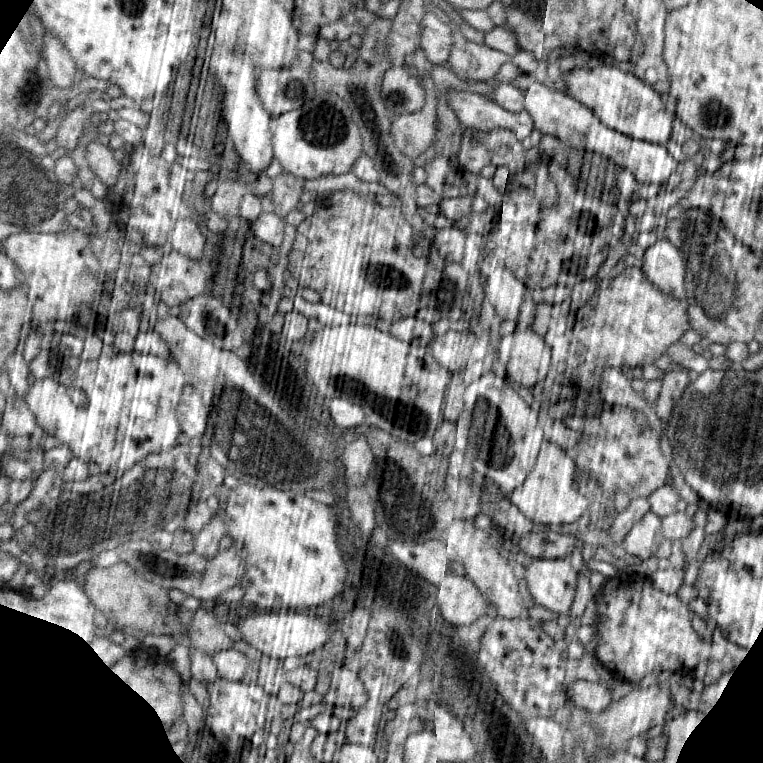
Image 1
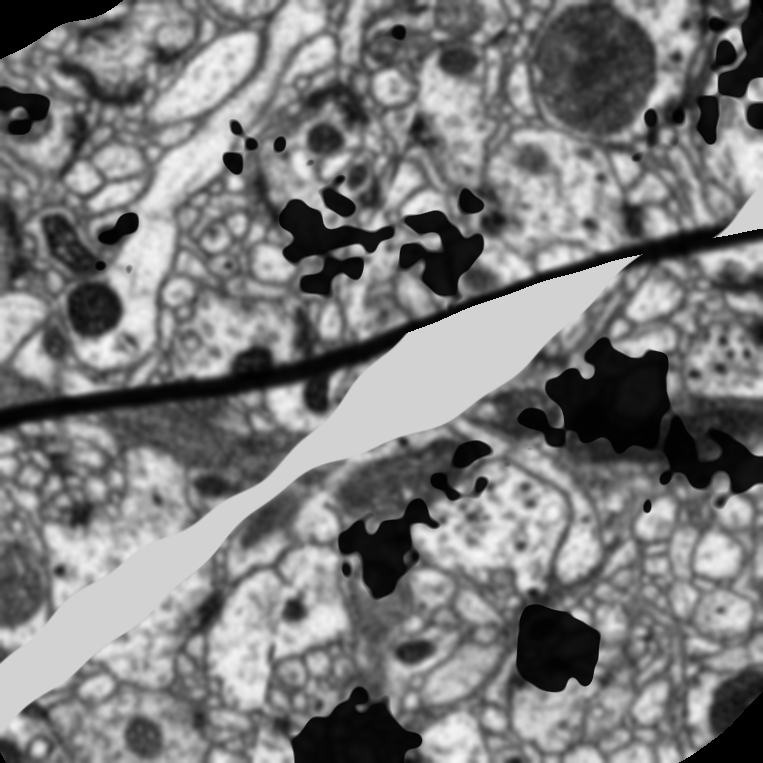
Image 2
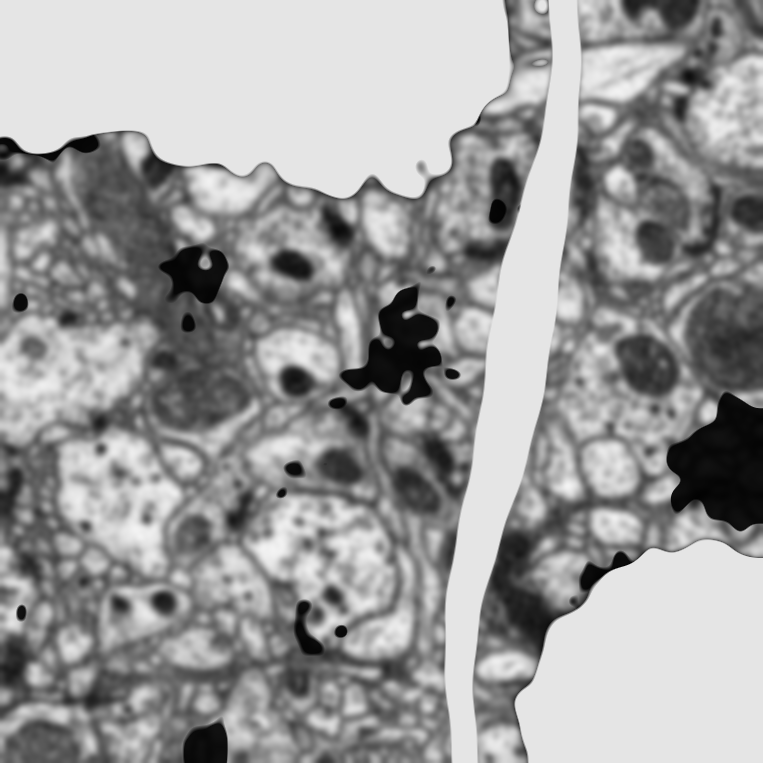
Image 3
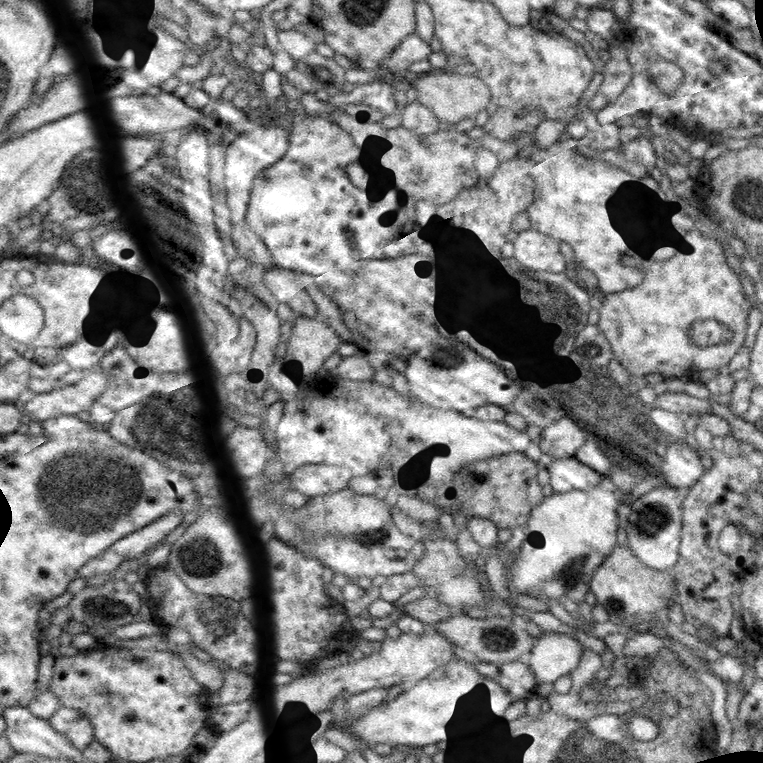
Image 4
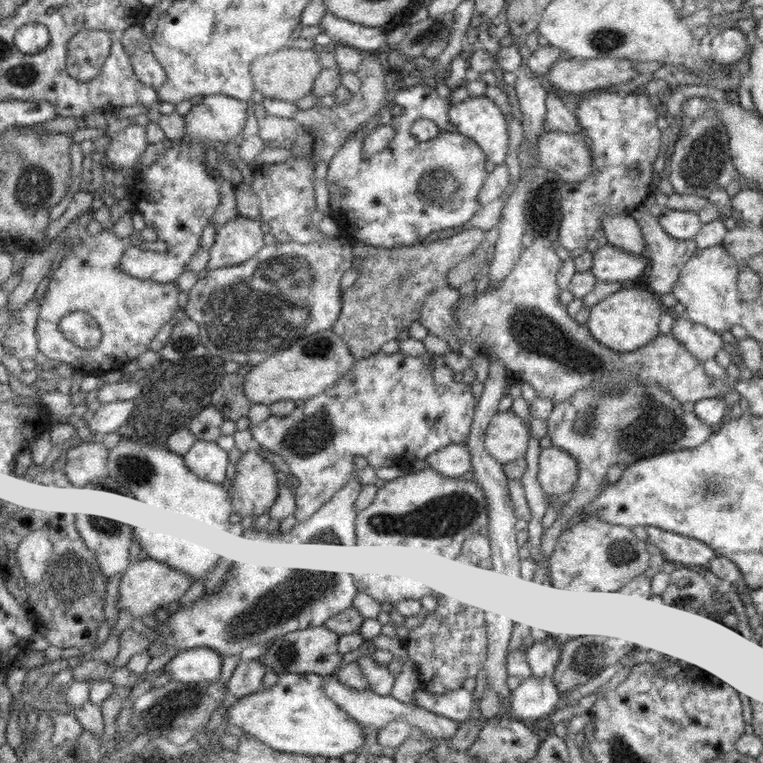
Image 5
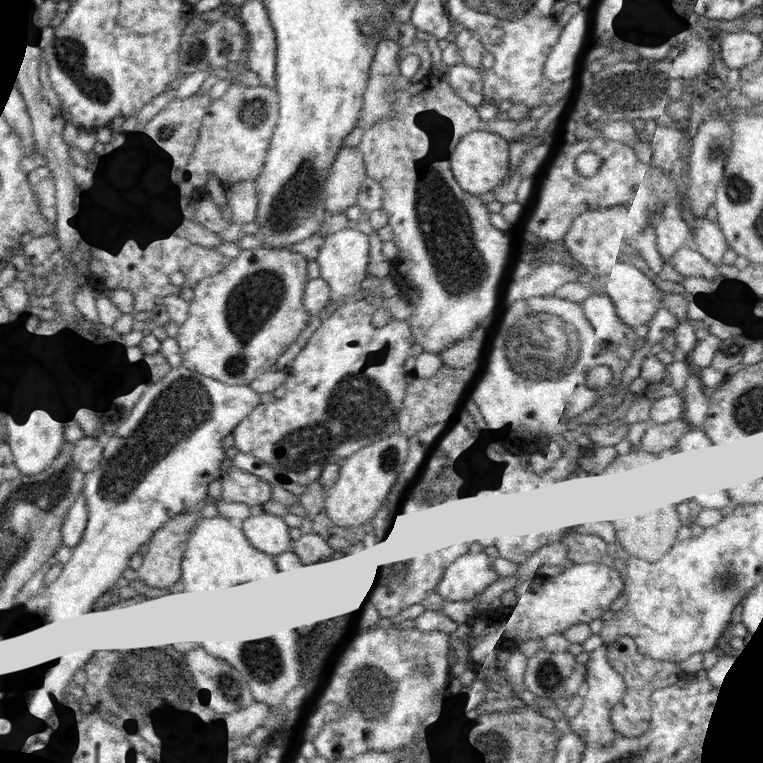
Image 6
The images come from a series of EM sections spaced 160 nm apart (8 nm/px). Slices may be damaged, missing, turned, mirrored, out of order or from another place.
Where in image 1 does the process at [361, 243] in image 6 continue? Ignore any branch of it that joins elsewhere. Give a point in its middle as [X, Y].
[525, 358]

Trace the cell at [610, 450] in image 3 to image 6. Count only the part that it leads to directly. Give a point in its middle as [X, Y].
[479, 159]

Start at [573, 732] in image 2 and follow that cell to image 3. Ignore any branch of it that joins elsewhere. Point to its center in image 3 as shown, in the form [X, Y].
[249, 735]

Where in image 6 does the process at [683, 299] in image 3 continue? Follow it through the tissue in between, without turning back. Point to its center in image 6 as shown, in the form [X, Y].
[261, 38]

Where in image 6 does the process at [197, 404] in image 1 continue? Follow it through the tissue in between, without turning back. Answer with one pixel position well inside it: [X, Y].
[469, 574]

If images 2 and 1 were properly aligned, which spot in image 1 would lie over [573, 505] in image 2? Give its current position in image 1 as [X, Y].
[344, 608]

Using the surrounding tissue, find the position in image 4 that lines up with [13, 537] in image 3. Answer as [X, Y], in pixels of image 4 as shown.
[691, 144]

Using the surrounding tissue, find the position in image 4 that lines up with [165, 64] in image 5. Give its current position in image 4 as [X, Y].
[578, 90]

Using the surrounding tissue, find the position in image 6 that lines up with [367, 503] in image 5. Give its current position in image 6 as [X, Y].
[247, 383]

